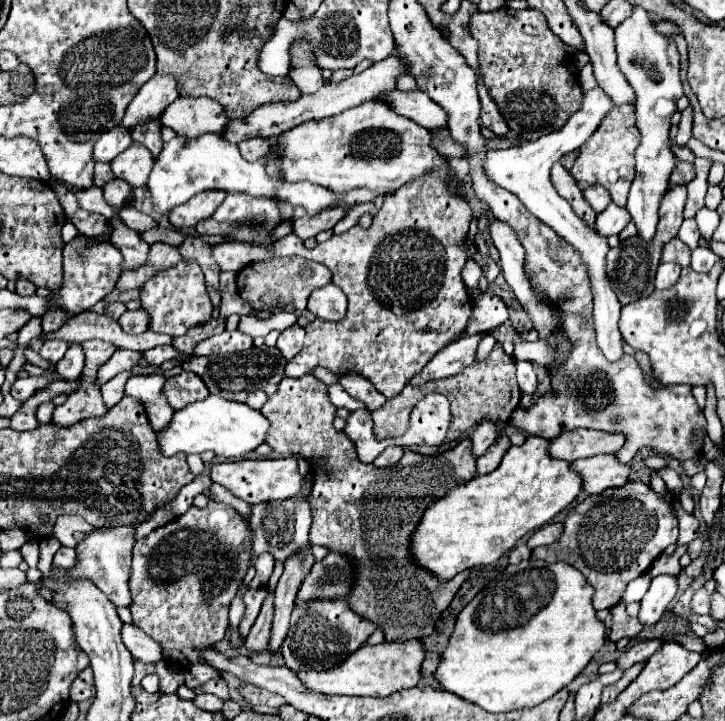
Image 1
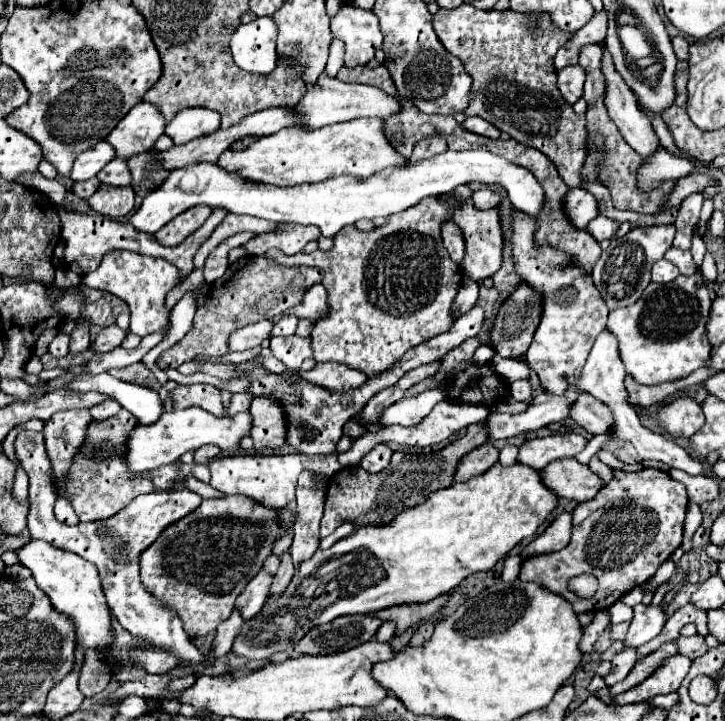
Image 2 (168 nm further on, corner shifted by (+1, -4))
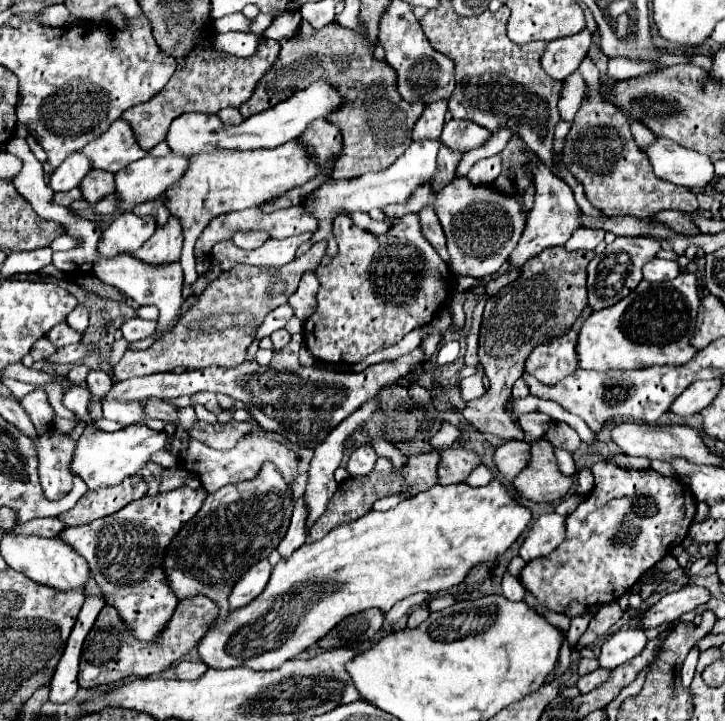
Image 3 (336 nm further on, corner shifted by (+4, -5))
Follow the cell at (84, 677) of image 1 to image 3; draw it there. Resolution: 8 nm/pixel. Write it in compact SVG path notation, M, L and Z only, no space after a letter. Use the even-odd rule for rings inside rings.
M204 595L182 599L172 619L164 627L164 631L156 637L156 641L144 643L132 635L130 627L120 619L118 609L112 605L106 605L100 611L94 627L84 639L78 685L90 689L90 687L100 687L100 685L110 685L126 677L150 677L150 675L162 673L168 667L172 667L182 655L186 655L192 647L196 647L196 643L200 641L200 635L204 635L204 631L208 629L208 623L212 623L212 619L216 617L218 617L216 601Z

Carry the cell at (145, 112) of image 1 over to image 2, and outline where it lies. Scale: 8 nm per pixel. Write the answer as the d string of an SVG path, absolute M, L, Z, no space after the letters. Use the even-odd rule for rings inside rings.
M141 100L115 126L115 130L107 136L107 142L113 144L117 156L131 158L133 154L151 150L155 140L163 134L165 124L161 110L155 104Z

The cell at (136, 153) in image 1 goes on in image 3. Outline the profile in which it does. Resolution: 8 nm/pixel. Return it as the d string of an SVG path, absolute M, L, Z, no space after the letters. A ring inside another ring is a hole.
M88 171L80 183L82 199L88 203L98 203L106 195L114 193L114 175L108 171Z

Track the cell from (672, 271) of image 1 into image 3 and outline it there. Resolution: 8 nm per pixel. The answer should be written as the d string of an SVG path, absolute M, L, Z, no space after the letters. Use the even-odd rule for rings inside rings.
M654 257L650 263L646 263L642 267L644 279L650 283L660 283L660 281L670 281L680 273L680 267L676 261L670 259L658 259Z

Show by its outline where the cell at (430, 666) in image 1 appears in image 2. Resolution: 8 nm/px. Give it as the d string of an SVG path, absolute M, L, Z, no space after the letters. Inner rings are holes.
M425 622L423 626L419 626L417 630L415 630L415 634L413 634L413 638L411 638L411 646L423 646L429 638L433 636L433 624L431 622Z

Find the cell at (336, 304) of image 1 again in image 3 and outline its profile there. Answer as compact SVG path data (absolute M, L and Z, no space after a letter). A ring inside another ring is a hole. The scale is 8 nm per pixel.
M306 271L300 279L300 285L296 293L288 299L290 307L294 309L294 315L302 321L306 321L312 311L316 309L316 293L318 293L318 279L314 271Z

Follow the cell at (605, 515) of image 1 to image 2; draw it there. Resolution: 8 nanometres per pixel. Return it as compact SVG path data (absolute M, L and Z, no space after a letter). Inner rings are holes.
M645 468L639 472L621 472L615 470L615 478L589 502L577 504L573 510L573 536L569 546L565 546L559 552L543 554L543 556L531 556L521 566L521 580L527 582L539 582L541 586L547 586L555 594L561 594L573 604L575 612L595 612L595 610L607 610L613 606L623 594L633 590L635 586L645 584L663 564L675 548L681 546L683 538L683 520L687 510L687 490L681 482L673 480L667 472ZM579 574L593 574L599 580L599 590L593 598L581 598L569 590L569 580Z

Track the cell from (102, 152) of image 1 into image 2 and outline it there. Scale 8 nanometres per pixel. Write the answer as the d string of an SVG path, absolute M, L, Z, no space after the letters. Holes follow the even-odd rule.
M99 140L93 148L79 154L71 170L71 180L87 180L99 174L99 170L115 158L115 148L107 140Z

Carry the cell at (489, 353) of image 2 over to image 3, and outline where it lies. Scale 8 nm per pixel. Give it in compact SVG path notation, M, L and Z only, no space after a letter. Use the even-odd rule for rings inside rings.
M480 363L476 366L476 374L465 378L460 384L460 393L464 402L469 402L474 399L478 399L486 393L485 387L482 381L482 377L485 374L484 368Z

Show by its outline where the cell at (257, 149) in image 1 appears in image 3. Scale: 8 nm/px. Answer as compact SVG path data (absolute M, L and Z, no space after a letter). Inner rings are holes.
M226 107L226 109L222 109L220 113L218 113L218 117L224 121L224 123L242 123L244 121L244 117L238 113L238 109L234 109L234 107Z

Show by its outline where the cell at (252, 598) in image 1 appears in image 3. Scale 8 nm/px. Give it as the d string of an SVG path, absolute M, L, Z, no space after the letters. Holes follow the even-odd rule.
M260 559L258 563L254 563L232 587L228 595L230 609L244 607L244 603L250 603L252 599L256 599L256 595L260 595L260 591L266 587L270 573L272 573L272 565L268 563L268 559Z

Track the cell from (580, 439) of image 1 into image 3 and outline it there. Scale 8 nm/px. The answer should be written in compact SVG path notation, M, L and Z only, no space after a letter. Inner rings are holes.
M506 441L494 451L496 469L508 481L512 481L514 475L524 469L526 461L528 461L528 443L526 441Z

